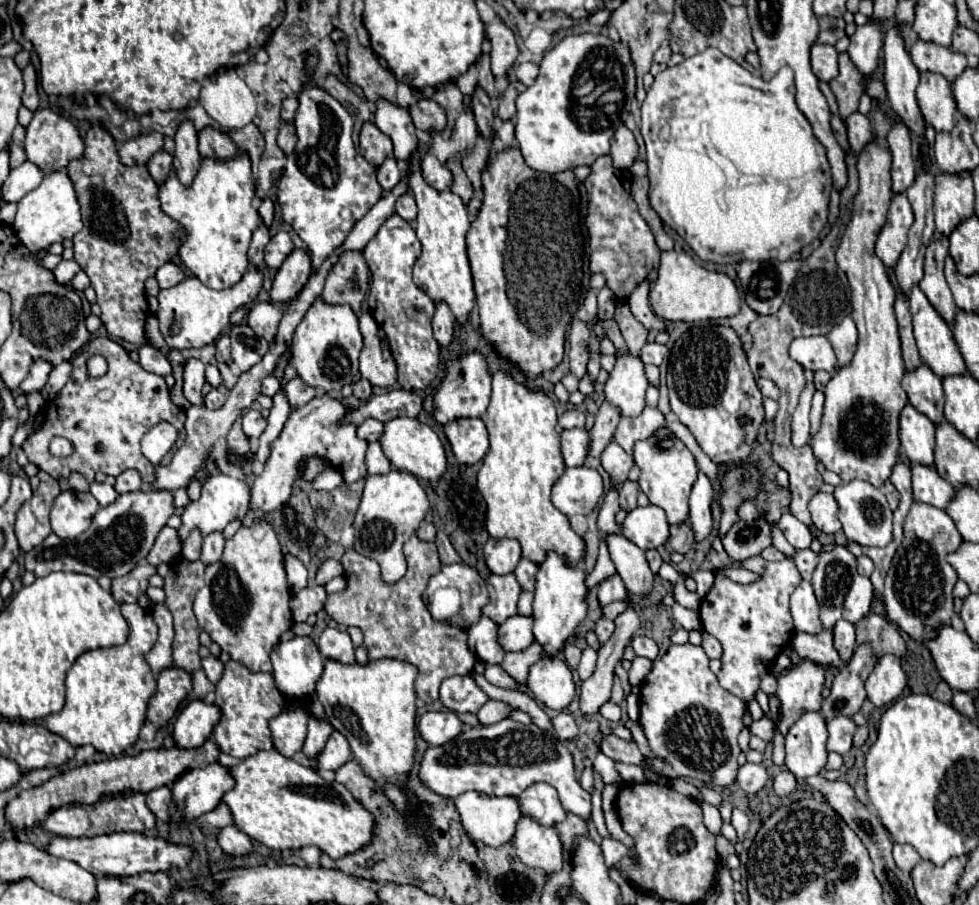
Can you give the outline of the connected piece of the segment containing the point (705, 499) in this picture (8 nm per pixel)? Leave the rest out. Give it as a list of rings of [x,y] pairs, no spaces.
[[[699,471],[697,481],[691,489],[691,497],[689,497],[689,521],[693,525],[693,533],[697,541],[705,539],[713,527],[711,503],[713,503],[711,481],[707,479],[703,471]]]

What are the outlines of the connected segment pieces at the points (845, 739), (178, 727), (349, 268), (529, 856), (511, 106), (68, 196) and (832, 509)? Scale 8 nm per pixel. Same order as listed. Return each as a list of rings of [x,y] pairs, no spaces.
[[[835,717],[827,723],[829,731],[829,741],[827,741],[827,751],[835,751],[839,755],[849,753],[853,745],[853,735],[855,735],[855,723],[849,717]]]
[[[195,699],[179,713],[173,725],[173,737],[179,747],[195,749],[211,737],[215,723],[219,723],[219,707]]]
[[[347,251],[339,257],[325,281],[321,299],[331,305],[349,305],[355,313],[369,291],[369,269],[359,251]]]
[[[521,817],[513,837],[517,857],[527,867],[557,873],[563,867],[563,845],[553,827],[543,827],[531,817]]]
[[[511,81],[509,87],[499,95],[499,107],[497,107],[497,117],[501,121],[509,121],[515,117],[515,99],[521,91],[525,91],[527,87],[519,81]]]
[[[55,171],[47,175],[37,189],[27,193],[17,203],[13,231],[21,239],[21,243],[33,253],[49,249],[49,245],[53,243],[63,243],[65,239],[71,239],[75,233],[81,231],[81,227],[83,227],[81,211],[79,211],[75,189],[67,171]]]
[[[815,493],[809,501],[809,511],[813,517],[815,529],[823,533],[835,533],[841,529],[841,523],[837,519],[837,503],[833,493]]]

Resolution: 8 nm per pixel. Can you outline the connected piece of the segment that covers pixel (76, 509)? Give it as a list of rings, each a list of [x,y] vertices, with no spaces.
[[[63,491],[51,509],[53,533],[61,539],[75,539],[91,525],[91,519],[97,511],[99,503],[91,493]]]

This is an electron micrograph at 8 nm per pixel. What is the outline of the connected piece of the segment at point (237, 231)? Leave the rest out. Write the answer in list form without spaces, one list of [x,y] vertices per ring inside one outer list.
[[[239,153],[233,161],[203,159],[191,187],[183,187],[175,173],[159,185],[161,209],[187,229],[179,255],[187,269],[203,285],[211,289],[227,289],[239,283],[239,279],[249,271],[247,251],[251,233],[261,223],[257,209],[253,207],[253,199],[255,185],[251,177],[251,161],[243,153]]]

